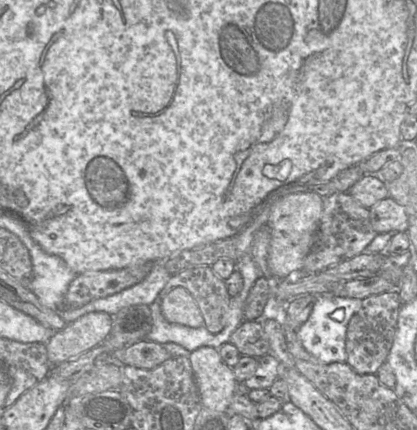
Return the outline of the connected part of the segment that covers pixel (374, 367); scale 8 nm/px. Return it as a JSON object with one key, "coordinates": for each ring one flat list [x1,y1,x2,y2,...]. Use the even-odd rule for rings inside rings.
{"coordinates":[[397,289,362,299,361,308,351,317,346,334,346,363,354,371,359,374,376,374,379,367,386,362,396,332,401,305]]}

